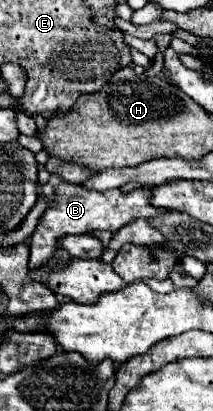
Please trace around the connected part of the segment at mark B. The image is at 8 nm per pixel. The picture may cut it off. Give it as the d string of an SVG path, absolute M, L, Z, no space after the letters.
M50 176L46 184L40 184L40 194L48 194L54 204L42 214L36 232L32 234L28 246L30 246L30 268L42 266L52 252L58 248L58 238L64 234L86 234L92 230L108 230L108 232L118 232L124 224L128 224L134 218L146 216L146 218L156 218L166 214L166 208L156 208L152 206L152 188L136 188L130 192L122 192L120 188L112 188L106 192L96 192L90 190L82 184L70 184L60 180L60 176Z

